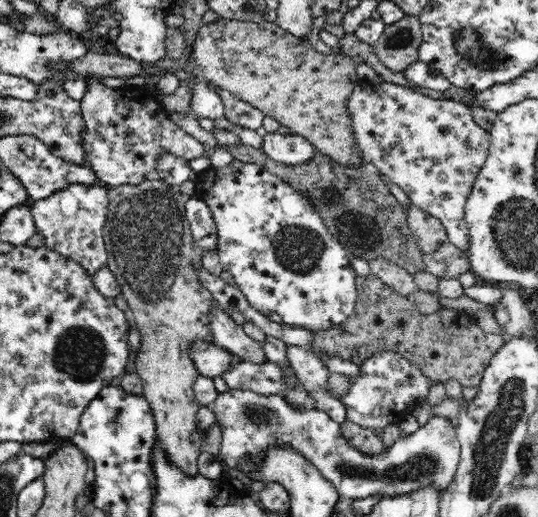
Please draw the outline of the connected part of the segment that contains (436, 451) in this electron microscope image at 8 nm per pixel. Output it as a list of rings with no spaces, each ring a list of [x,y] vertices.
[[[227,388],[226,392],[219,392],[218,398],[209,405],[211,412],[215,413],[215,424],[222,428],[222,441],[217,459],[227,472],[233,476],[240,477],[247,485],[254,480],[250,480],[251,471],[258,471],[262,467],[262,460],[265,459],[271,447],[291,447],[309,463],[317,467],[321,474],[337,489],[337,492],[345,494],[347,498],[359,500],[367,496],[396,497],[409,495],[410,492],[421,490],[423,487],[435,487],[435,490],[443,492],[455,476],[460,461],[460,446],[456,428],[449,419],[432,415],[428,423],[419,427],[417,432],[402,433],[401,438],[387,448],[383,454],[377,453],[377,458],[359,454],[357,448],[351,446],[349,440],[340,431],[339,422],[331,420],[327,412],[321,408],[315,408],[310,402],[305,408],[295,408],[287,397],[281,395],[265,396],[251,389]]]

